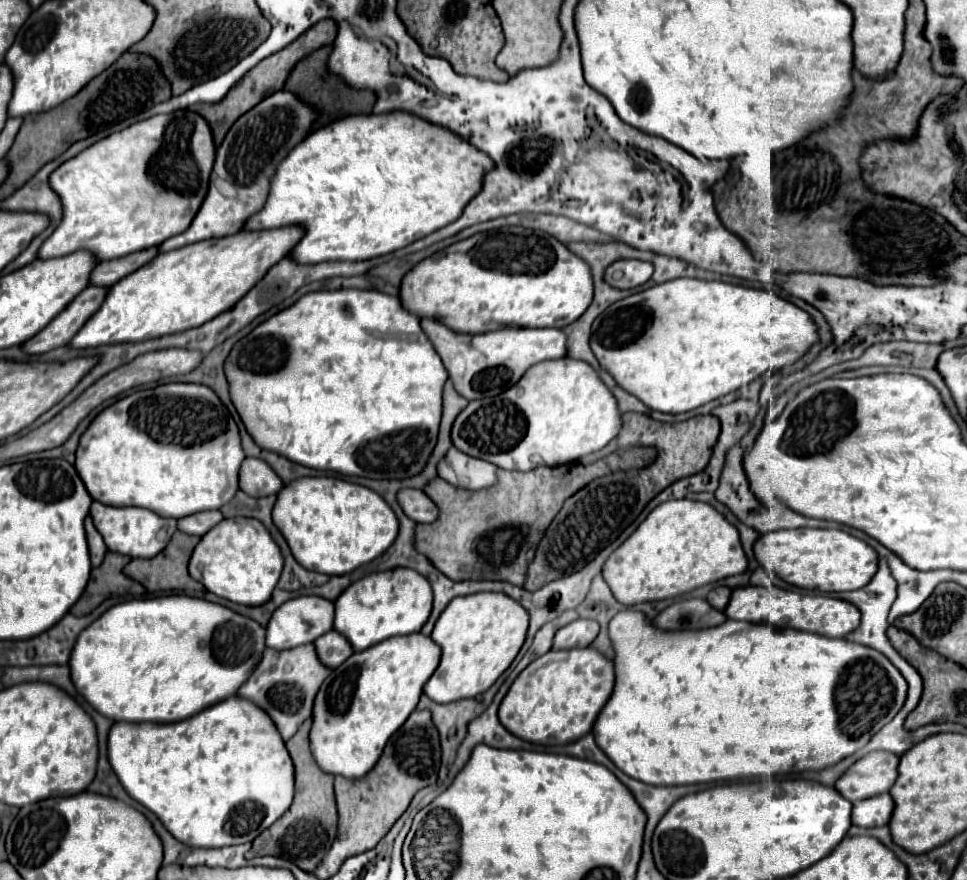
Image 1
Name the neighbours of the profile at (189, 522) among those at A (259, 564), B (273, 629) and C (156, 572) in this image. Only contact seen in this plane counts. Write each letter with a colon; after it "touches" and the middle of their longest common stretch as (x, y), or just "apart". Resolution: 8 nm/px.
A: touches (211, 528)
B: apart
C: touches (188, 534)

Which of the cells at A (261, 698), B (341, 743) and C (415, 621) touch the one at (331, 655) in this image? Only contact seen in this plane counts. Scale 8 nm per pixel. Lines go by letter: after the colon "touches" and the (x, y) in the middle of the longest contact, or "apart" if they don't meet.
A: touches (319, 658)
B: touches (344, 661)
C: touches (345, 637)

